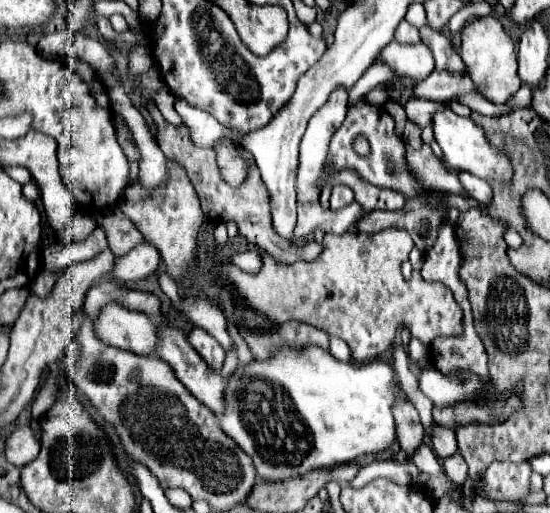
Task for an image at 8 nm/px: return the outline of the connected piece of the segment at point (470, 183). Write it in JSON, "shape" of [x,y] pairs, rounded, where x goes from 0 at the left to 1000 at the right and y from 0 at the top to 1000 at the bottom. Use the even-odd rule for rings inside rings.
{"shape":[[[838,335],[835,339],[835,355],[838,355],[838,363],[845,366],[845,374],[856,382],[856,386],[864,386],[864,390],[889,390],[893,386],[893,363],[882,355],[882,351],[875,351],[871,343],[860,343],[860,339],[849,339],[849,335]]]}

